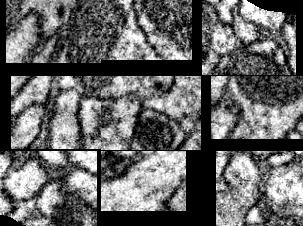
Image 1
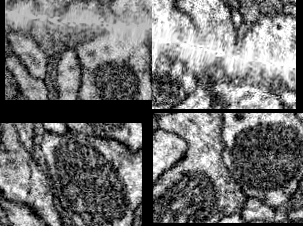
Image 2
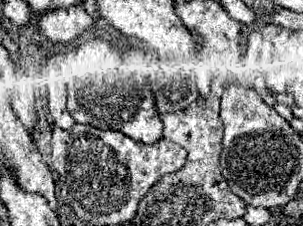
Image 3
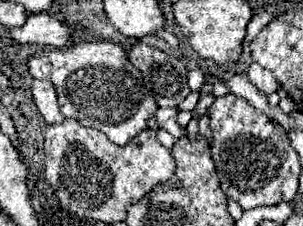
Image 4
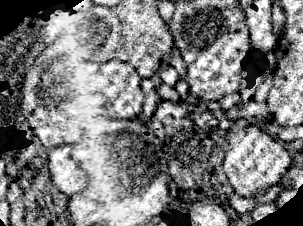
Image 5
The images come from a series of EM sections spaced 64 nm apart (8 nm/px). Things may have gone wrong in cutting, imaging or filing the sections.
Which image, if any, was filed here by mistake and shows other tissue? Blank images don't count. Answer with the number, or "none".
none

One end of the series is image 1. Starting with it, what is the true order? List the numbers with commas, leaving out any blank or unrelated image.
1, 2, 3, 4, 5

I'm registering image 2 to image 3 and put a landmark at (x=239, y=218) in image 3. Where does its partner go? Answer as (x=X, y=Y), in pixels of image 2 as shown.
(x=244, y=217)

